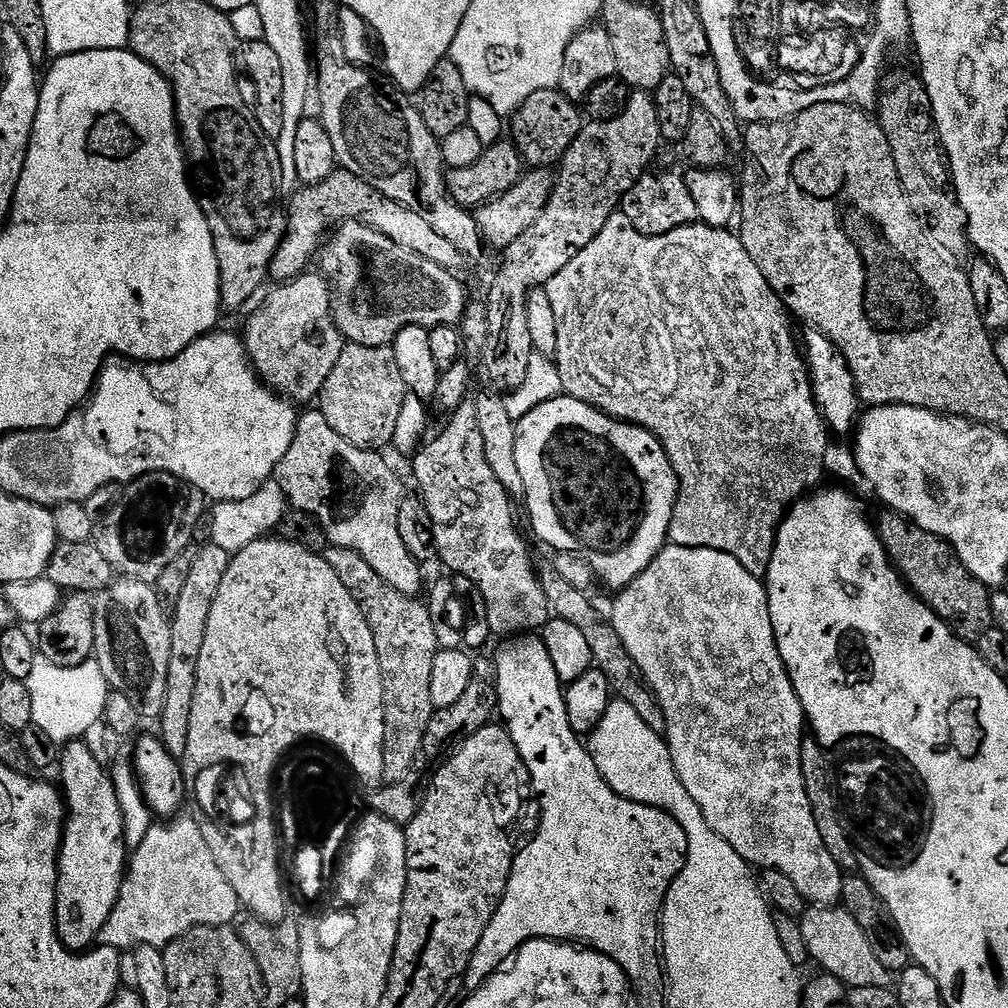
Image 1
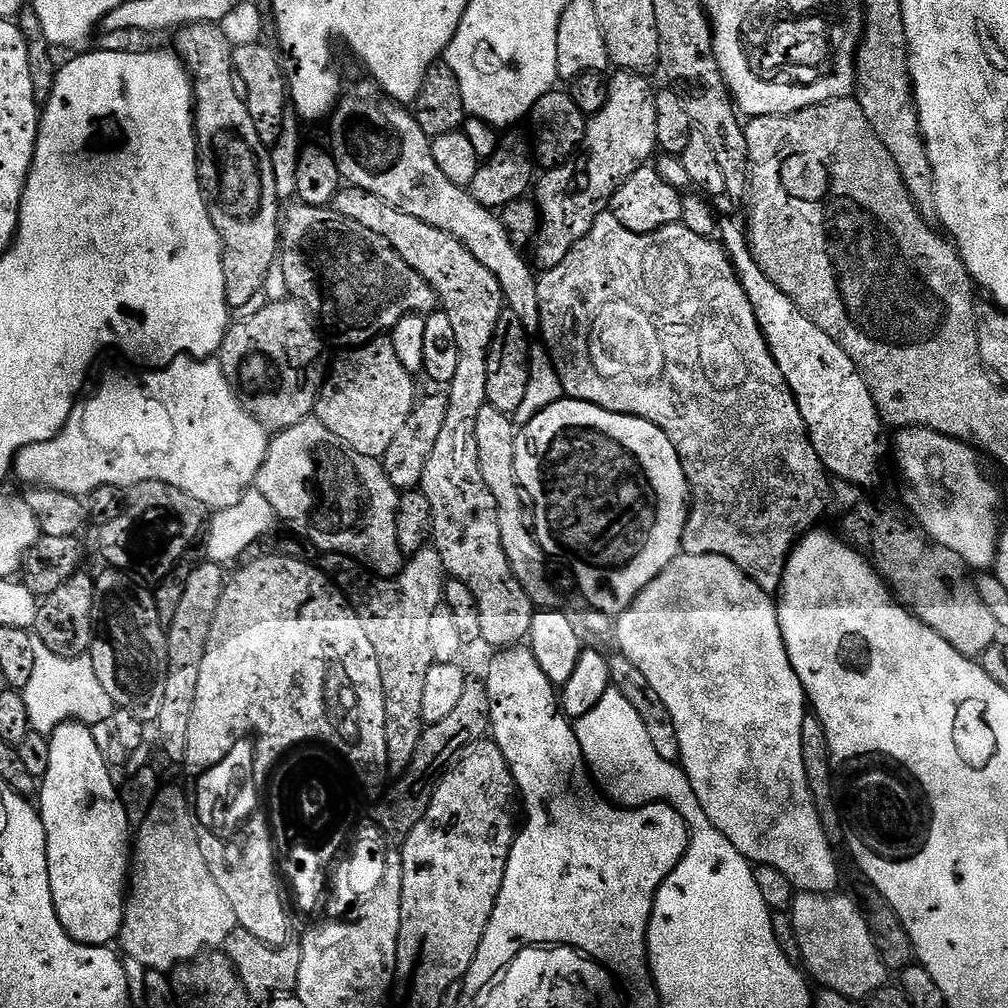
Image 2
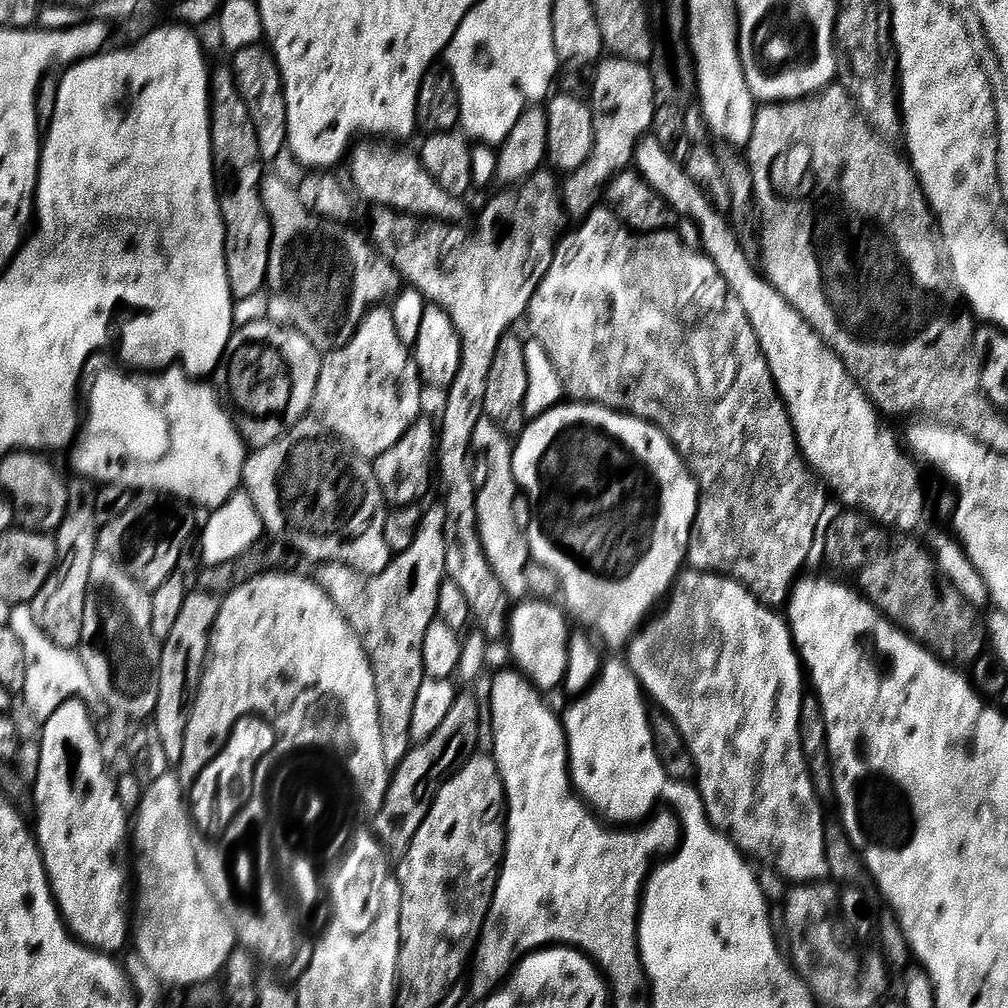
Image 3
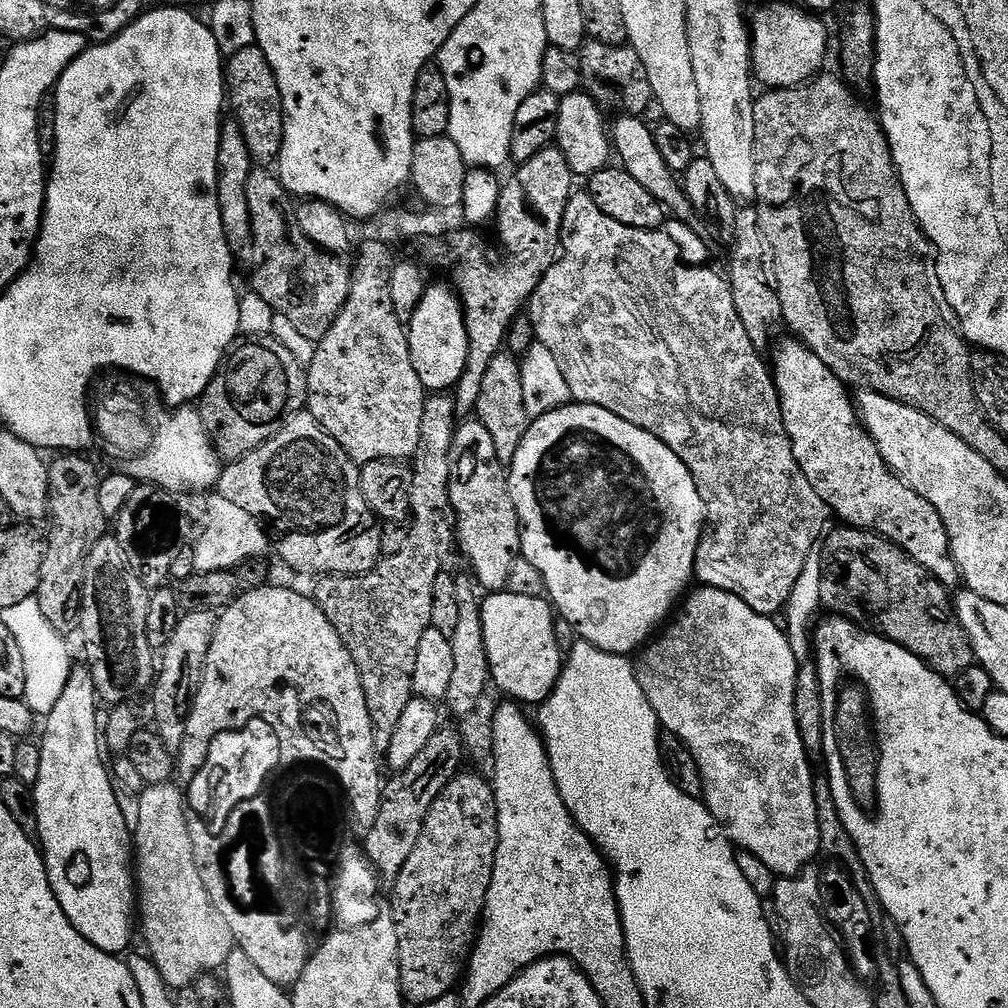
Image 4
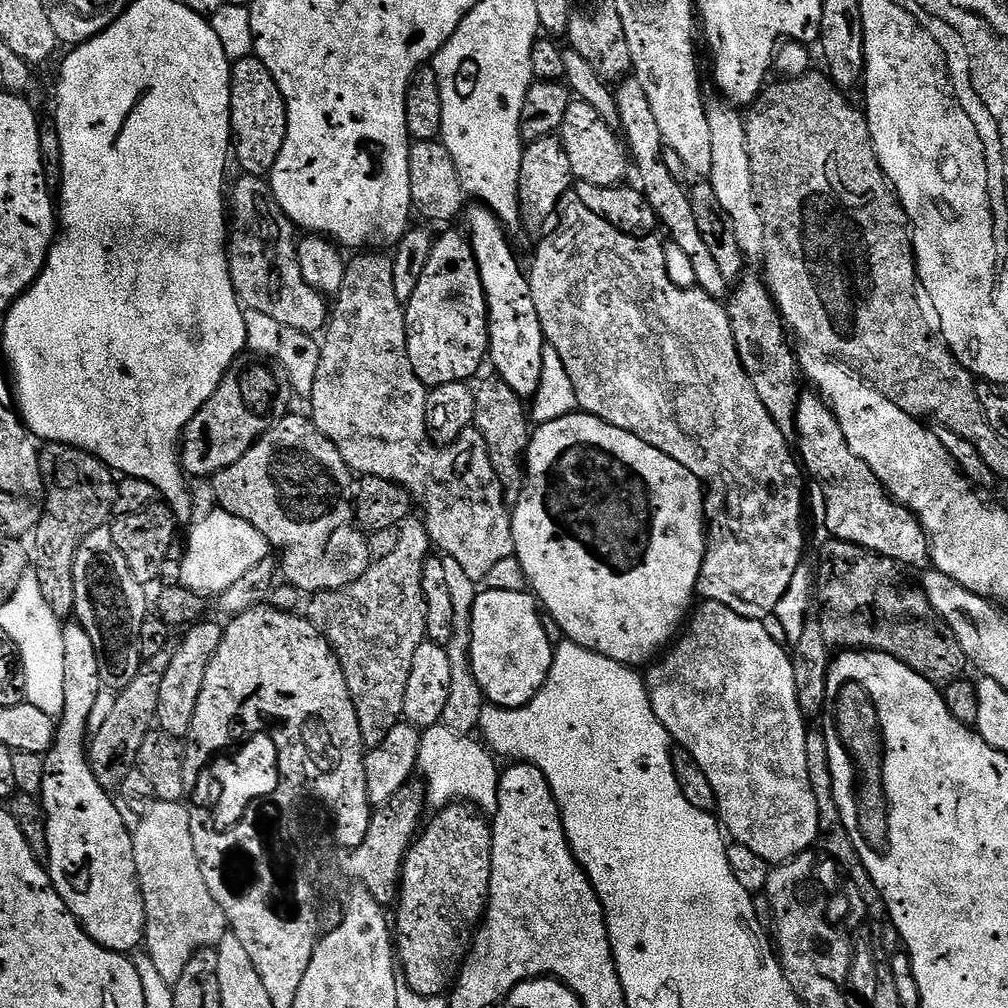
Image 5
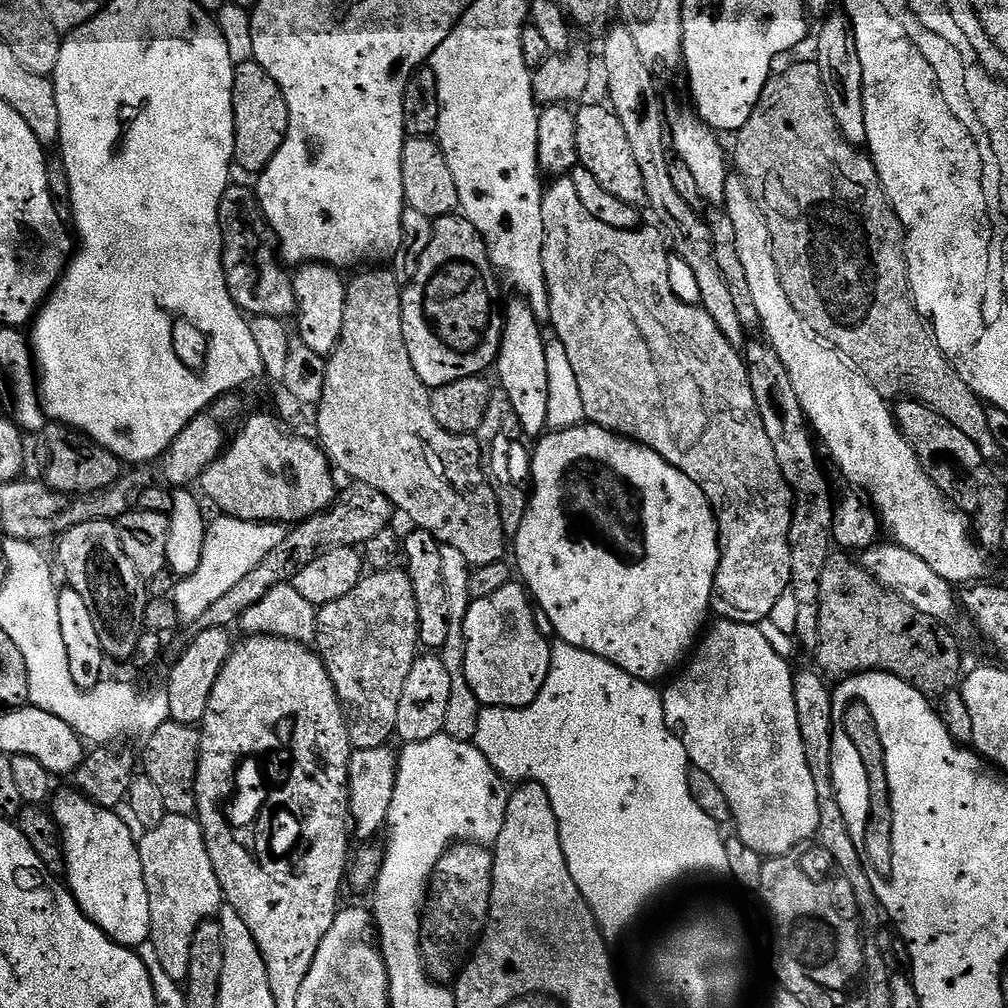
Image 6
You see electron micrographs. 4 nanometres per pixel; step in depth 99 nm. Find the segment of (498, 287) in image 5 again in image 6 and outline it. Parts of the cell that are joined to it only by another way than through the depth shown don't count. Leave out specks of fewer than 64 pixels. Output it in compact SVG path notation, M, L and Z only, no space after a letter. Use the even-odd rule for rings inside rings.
M519 296L513 297L504 308L504 328L500 339L499 354L494 365L498 372L499 387L506 393L518 416L520 429L527 436L538 438L545 433L549 402L549 378L547 377L545 339L542 338L540 321L530 310L529 304Z

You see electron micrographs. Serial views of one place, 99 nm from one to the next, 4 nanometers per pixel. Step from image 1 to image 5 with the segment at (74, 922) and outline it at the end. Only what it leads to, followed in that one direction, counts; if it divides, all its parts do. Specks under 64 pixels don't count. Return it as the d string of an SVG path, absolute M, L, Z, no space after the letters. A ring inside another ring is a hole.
M68 622L63 625L64 629L64 653L62 654L62 666L64 667L64 677L62 678L62 694L64 695L64 709L58 717L56 725L56 737L52 743L52 747L48 749L44 756L46 762L46 778L42 778L42 790L39 799L44 806L44 813L48 819L48 858L46 867L48 877L52 879L54 890L58 890L58 894L62 898L62 902L66 902L66 906L70 910L70 914L74 914L74 918L82 926L82 930L94 942L98 942L106 950L111 952L119 952L121 954L131 954L145 943L145 928L147 926L146 910L144 909L143 895L140 892L139 874L135 868L134 860L134 842L132 841L133 832L126 828L122 817L118 814L115 805L115 799L102 786L98 786L98 778L94 778L94 770L88 761L88 743L90 740L90 728L88 732L88 723L92 720L92 711L96 708L96 703L100 700L100 692L102 693L102 685L100 683L100 675L98 674L98 650L94 650L94 642L90 642L90 634L86 634L86 630L79 622Z

